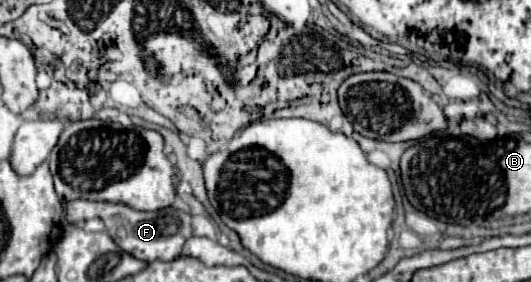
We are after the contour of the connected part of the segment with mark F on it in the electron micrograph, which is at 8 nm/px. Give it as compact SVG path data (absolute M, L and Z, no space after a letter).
M75 199L65 203L65 215L69 223L85 221L87 215L99 215L105 221L105 227L113 241L127 251L129 255L141 259L141 261L171 261L181 255L181 249L185 241L191 237L191 215L183 213L179 209L159 209L159 211L137 211L123 203L107 203L107 201L87 201L87 199Z

